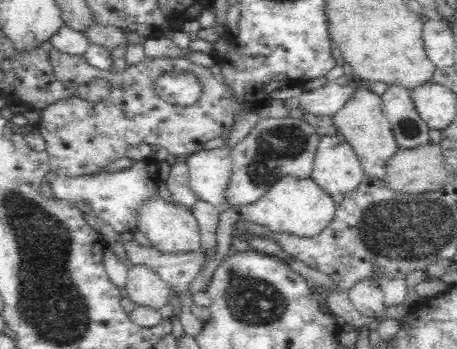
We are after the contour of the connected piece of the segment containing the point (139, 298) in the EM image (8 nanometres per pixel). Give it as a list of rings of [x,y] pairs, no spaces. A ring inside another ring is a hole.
[[[143,264],[132,265],[128,269],[126,290],[129,300],[139,305],[163,308],[168,304],[171,287],[163,282],[157,271]]]

